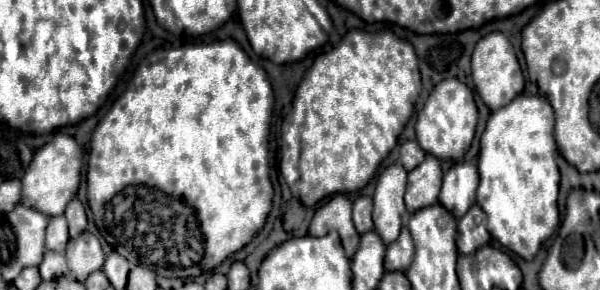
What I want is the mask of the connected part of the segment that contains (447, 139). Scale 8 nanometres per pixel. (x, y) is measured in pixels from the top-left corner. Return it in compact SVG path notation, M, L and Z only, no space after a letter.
M447 78L433 88L429 100L417 114L415 132L417 142L425 152L433 154L439 160L459 160L471 146L475 126L477 126L477 106L473 92L457 78Z

